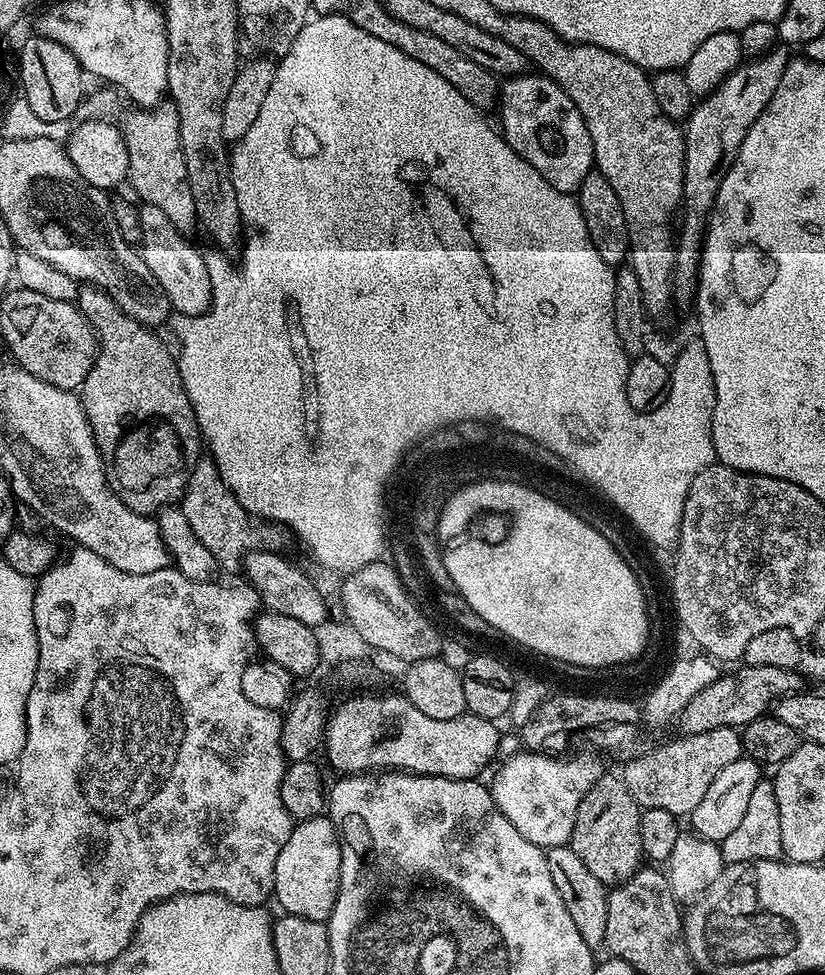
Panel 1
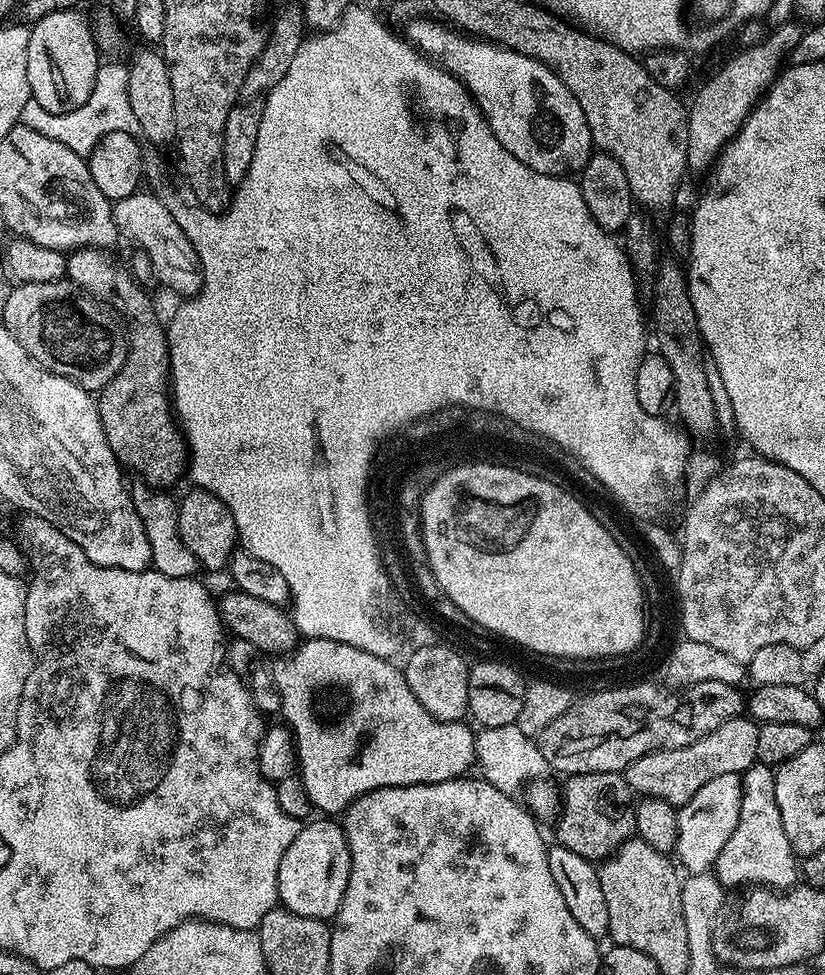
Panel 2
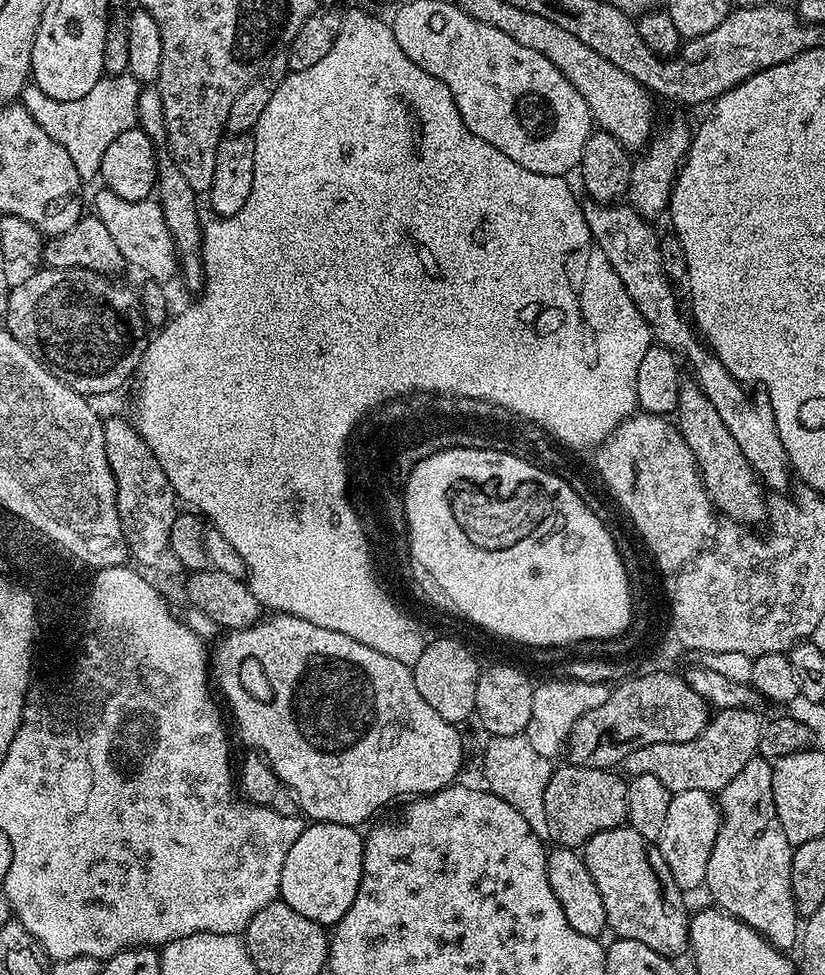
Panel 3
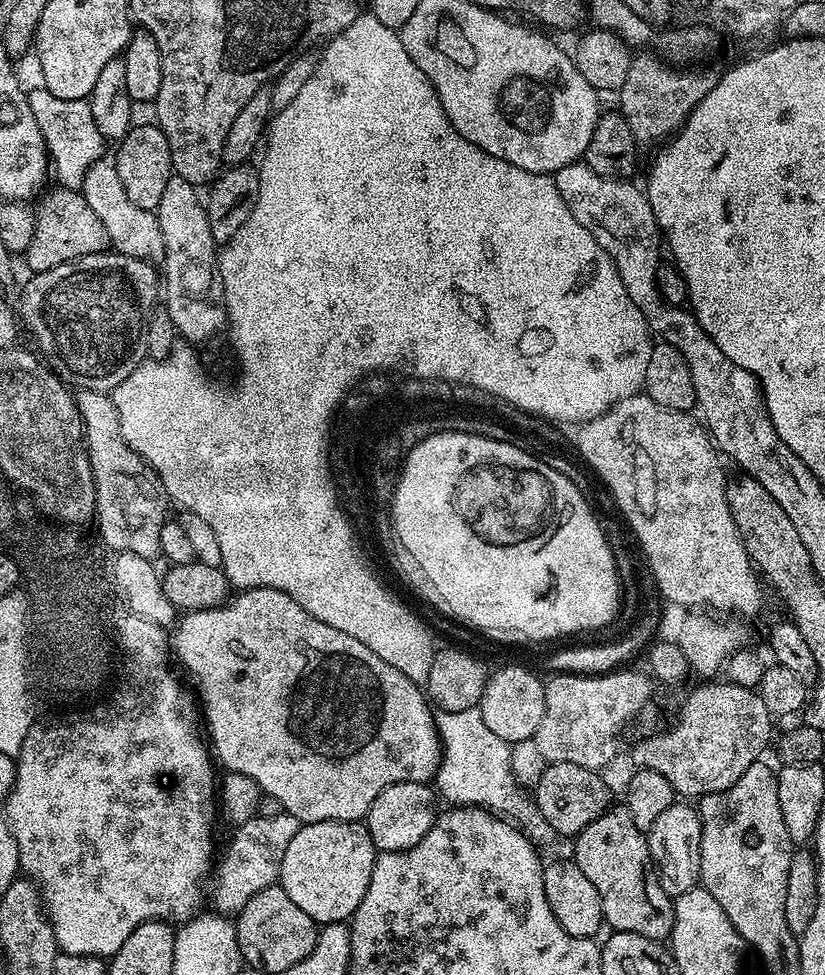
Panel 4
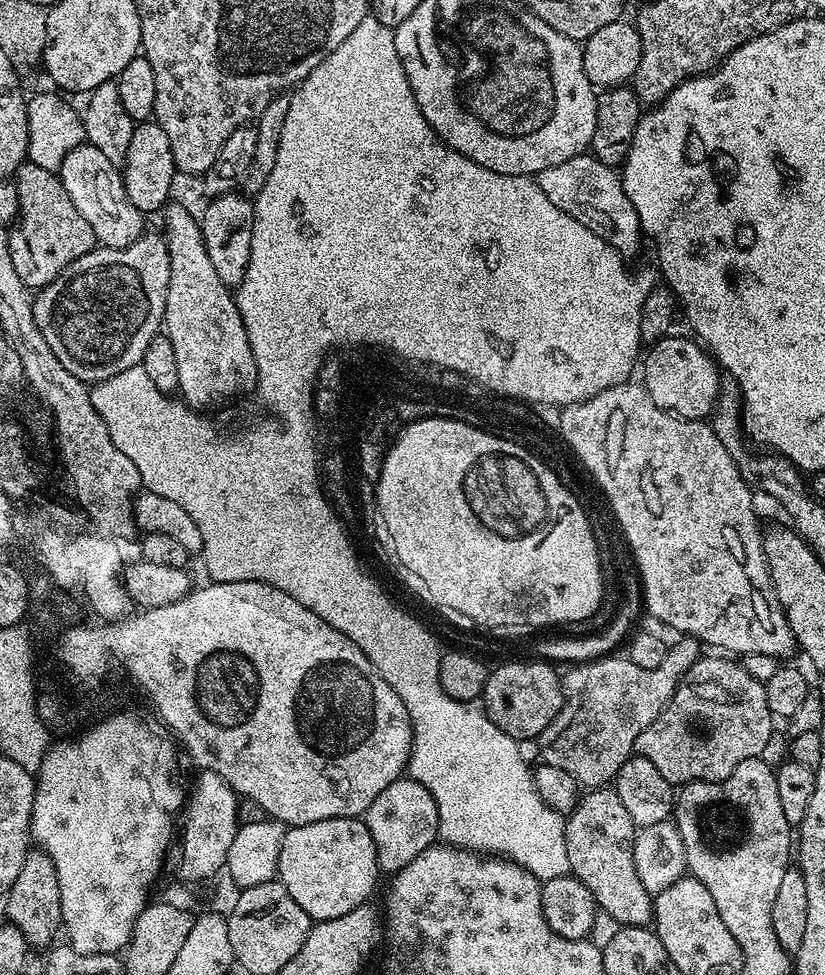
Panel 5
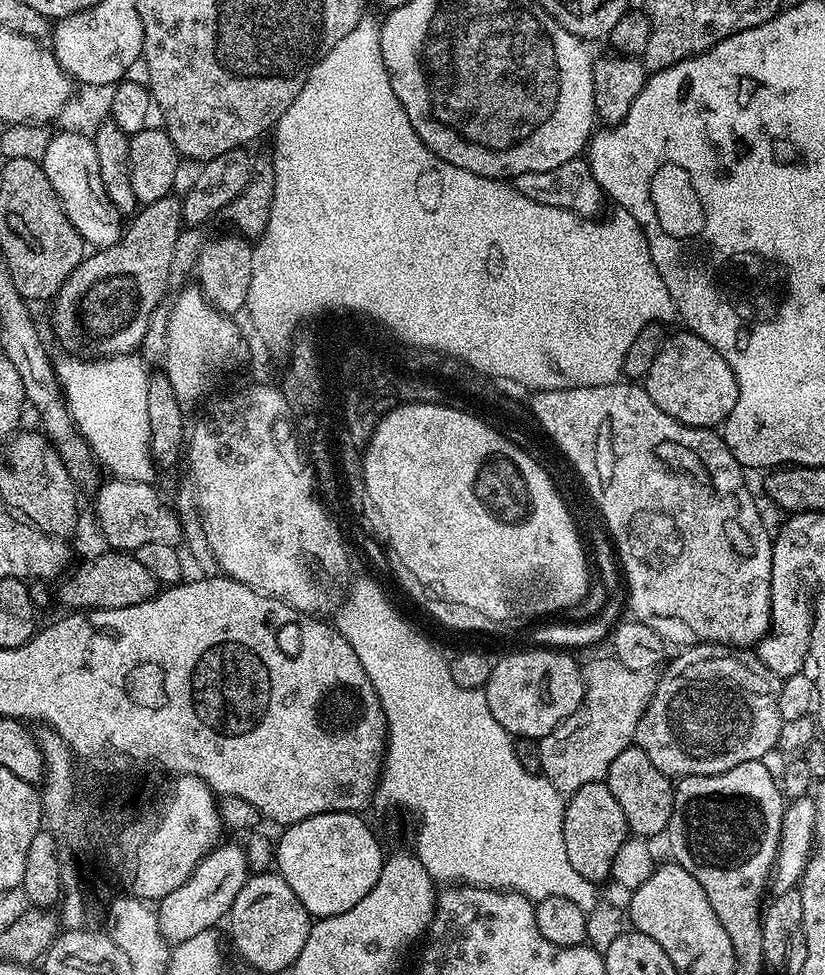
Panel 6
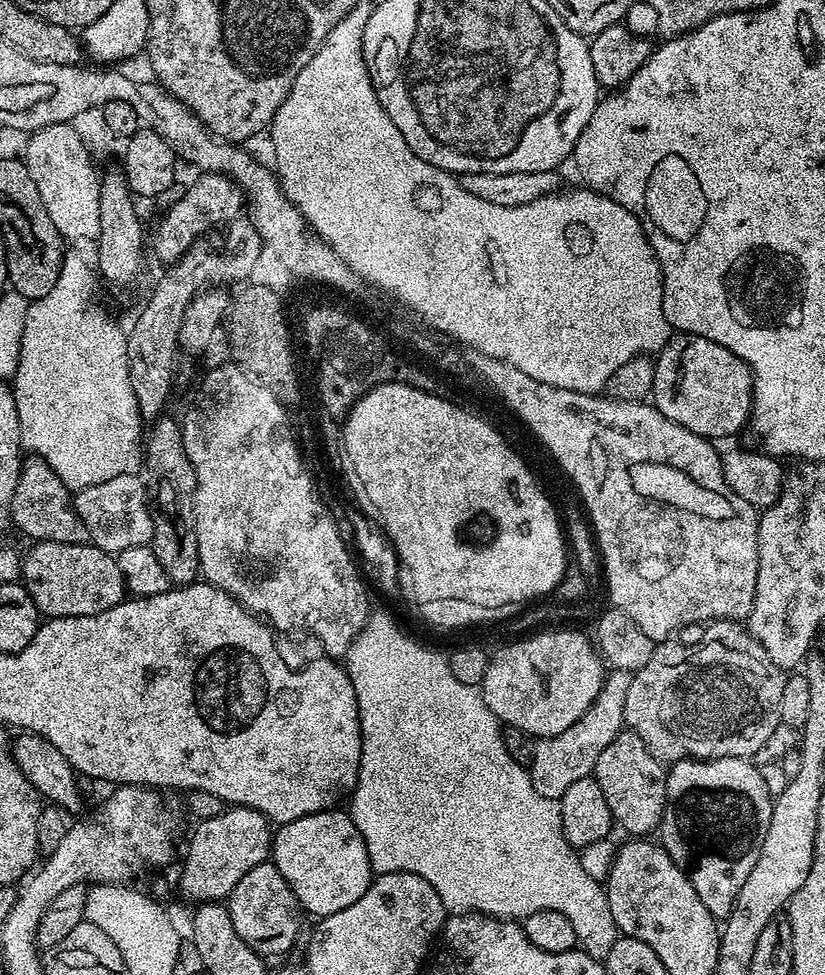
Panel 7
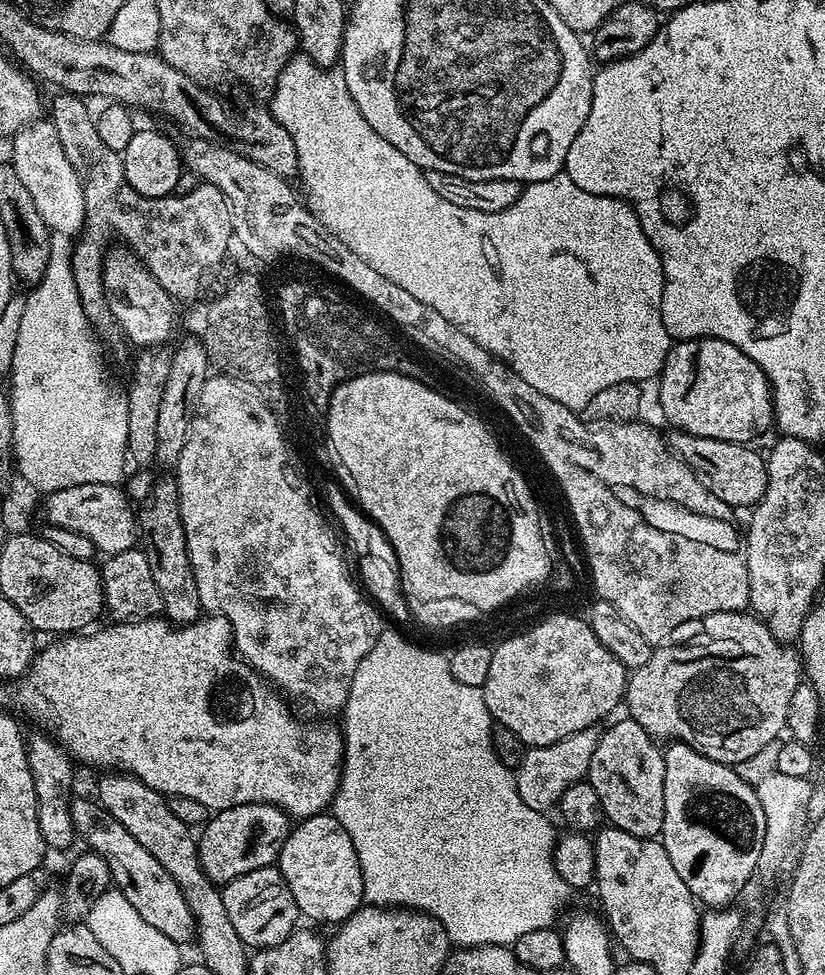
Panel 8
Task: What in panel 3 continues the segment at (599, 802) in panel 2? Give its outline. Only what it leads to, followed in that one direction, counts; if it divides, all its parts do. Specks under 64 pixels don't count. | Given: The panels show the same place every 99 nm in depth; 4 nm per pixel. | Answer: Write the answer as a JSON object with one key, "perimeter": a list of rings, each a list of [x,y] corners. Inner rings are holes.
{"perimeter":[[[569,764],[562,766],[553,771],[544,792],[550,840],[555,845],[579,849],[587,844],[594,834],[621,827],[627,821],[628,780],[619,771],[579,768]]]}

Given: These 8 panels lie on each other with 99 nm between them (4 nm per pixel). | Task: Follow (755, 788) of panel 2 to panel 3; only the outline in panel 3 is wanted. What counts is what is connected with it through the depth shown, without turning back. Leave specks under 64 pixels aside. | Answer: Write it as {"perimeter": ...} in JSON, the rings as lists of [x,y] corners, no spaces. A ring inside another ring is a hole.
{"perimeter":[[[761,755],[753,756],[746,766],[730,783],[718,793],[720,806],[720,829],[714,842],[714,850],[710,854],[710,862],[706,862],[704,884],[713,896],[715,903],[723,911],[729,912],[738,920],[743,920],[763,936],[772,932],[776,940],[784,940],[788,932],[798,932],[798,913],[796,899],[792,896],[792,849],[793,845],[782,830],[782,822],[778,822],[778,814],[774,806],[774,790],[772,789],[773,761]]]}

